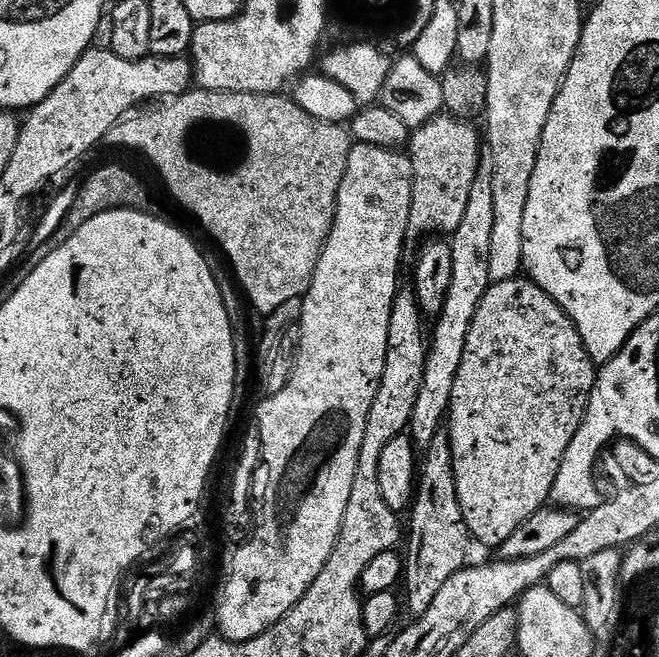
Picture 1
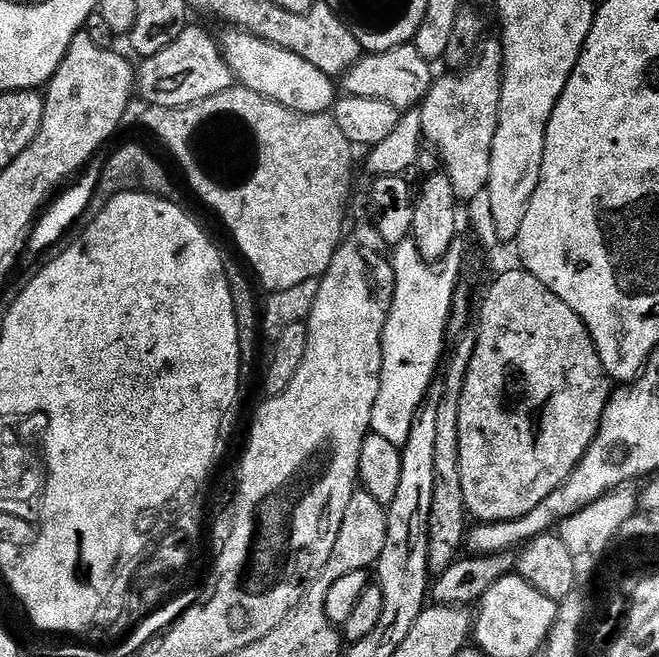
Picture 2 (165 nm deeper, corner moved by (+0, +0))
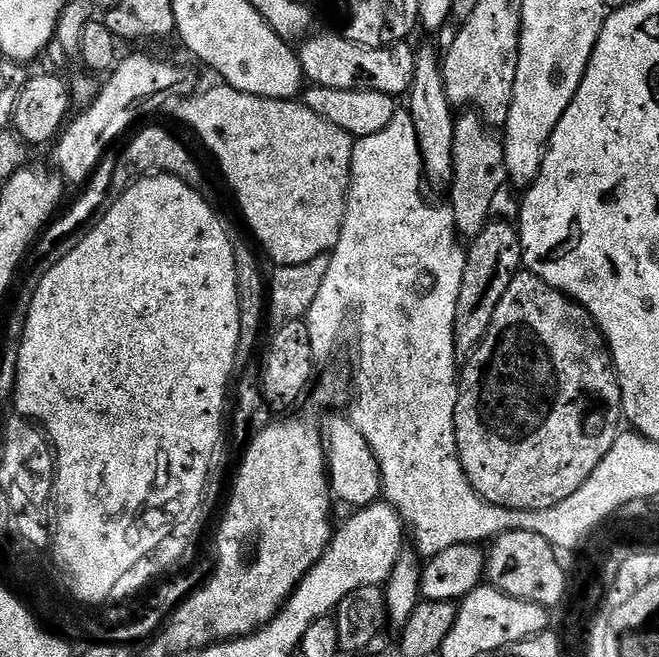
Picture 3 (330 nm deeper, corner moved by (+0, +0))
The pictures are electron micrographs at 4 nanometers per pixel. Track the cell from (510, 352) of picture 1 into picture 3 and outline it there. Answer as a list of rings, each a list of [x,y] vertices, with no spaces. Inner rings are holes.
[[[521,270],[506,286],[506,294],[502,294],[502,302],[498,302],[498,310],[494,310],[494,318],[490,322],[490,330],[482,338],[482,342],[471,356],[467,357],[465,366],[458,376],[456,394],[456,445],[462,462],[462,470],[466,478],[474,486],[474,490],[486,502],[503,508],[513,508],[519,512],[546,510],[550,506],[558,506],[565,498],[570,498],[590,474],[594,474],[594,466],[606,458],[606,450],[614,446],[617,436],[622,431],[622,394],[620,379],[616,376],[616,367],[612,364],[612,351],[600,333],[599,326],[592,321],[592,316],[582,305],[565,296],[556,288],[542,282],[540,276],[530,271]]]

